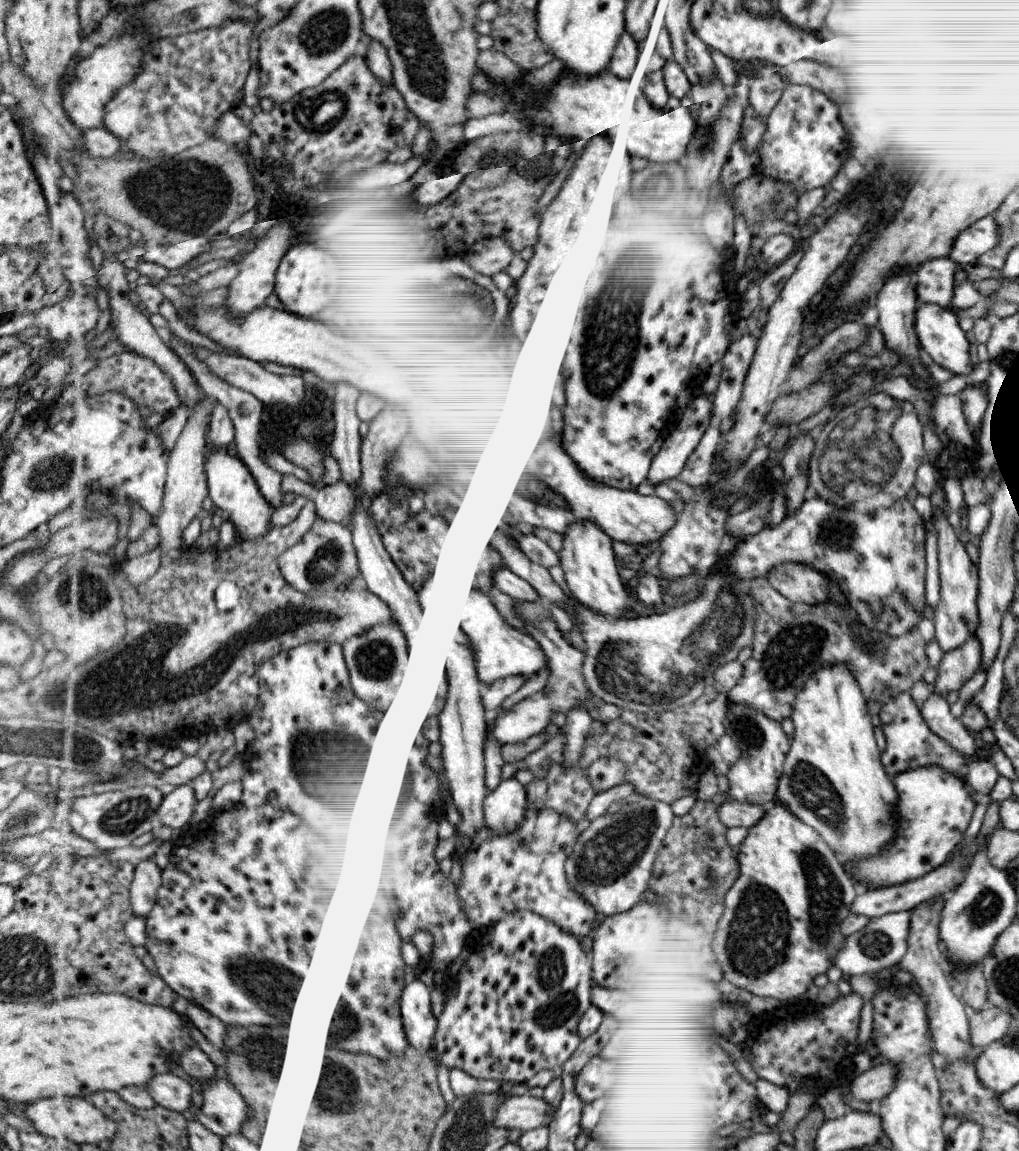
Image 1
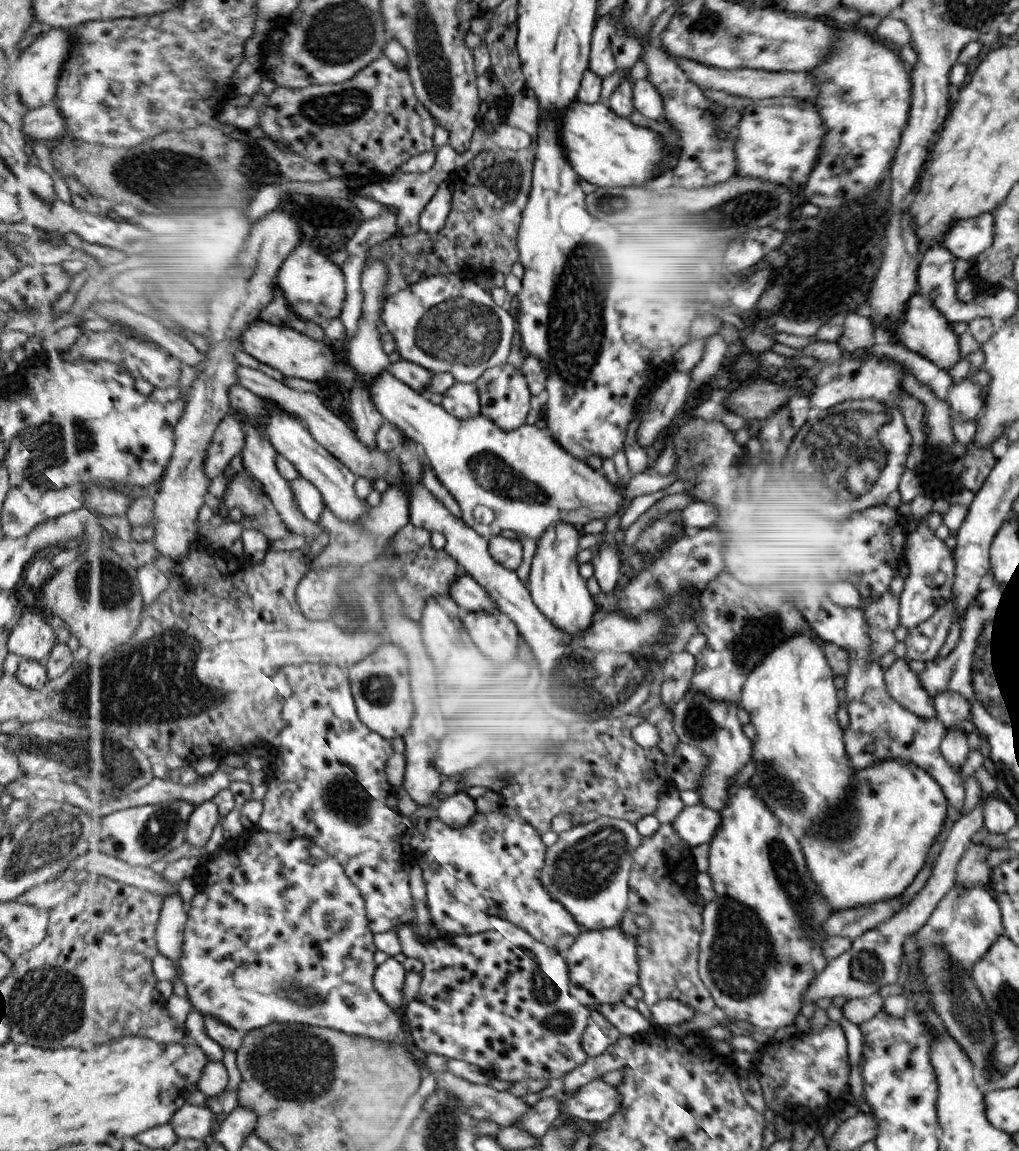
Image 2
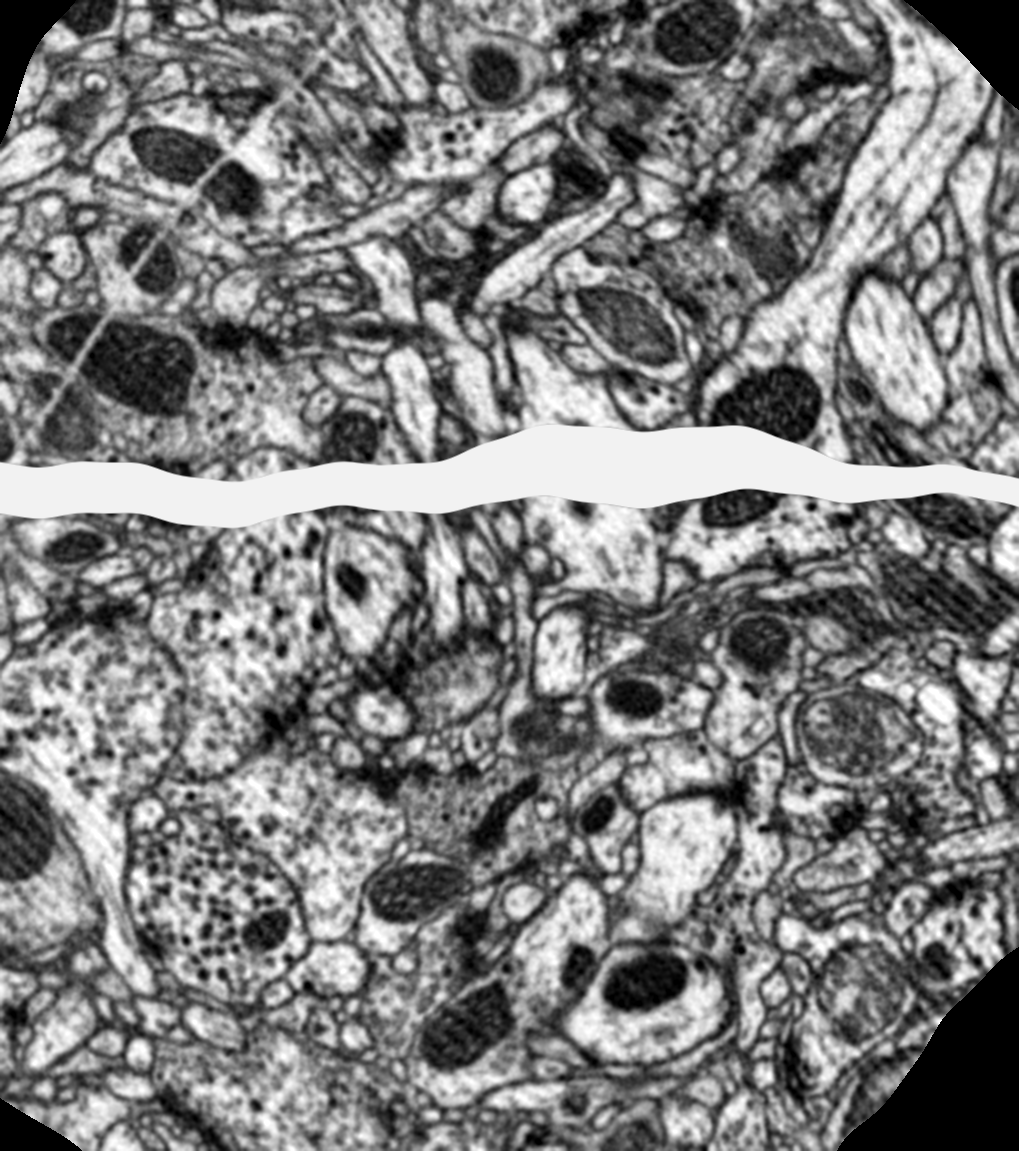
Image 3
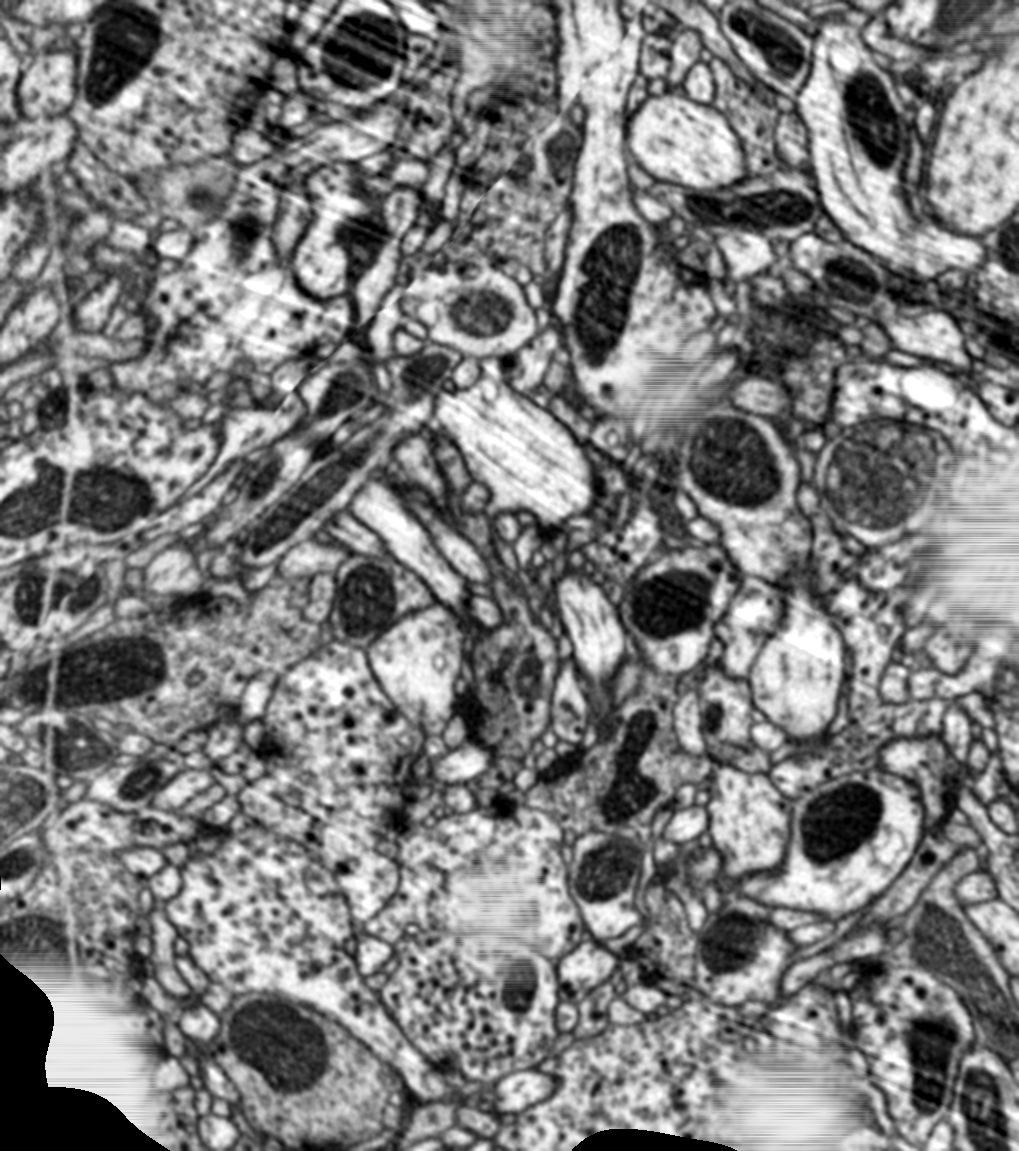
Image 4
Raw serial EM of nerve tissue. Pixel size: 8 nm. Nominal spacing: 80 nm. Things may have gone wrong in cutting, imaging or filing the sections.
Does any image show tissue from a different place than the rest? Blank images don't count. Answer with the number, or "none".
none

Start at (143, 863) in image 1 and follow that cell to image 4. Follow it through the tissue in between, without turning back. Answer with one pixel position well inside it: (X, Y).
(167, 975)

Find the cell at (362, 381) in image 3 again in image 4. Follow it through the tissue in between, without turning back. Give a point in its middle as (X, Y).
(307, 559)

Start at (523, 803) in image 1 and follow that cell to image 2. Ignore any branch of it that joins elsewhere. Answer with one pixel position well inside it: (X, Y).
(457, 812)

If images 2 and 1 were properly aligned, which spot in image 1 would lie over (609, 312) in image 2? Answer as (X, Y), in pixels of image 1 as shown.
(646, 321)

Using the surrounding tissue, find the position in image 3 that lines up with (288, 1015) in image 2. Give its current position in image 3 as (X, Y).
(35, 784)

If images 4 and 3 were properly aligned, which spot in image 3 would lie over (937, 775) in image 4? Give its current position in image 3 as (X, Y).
(742, 1004)

